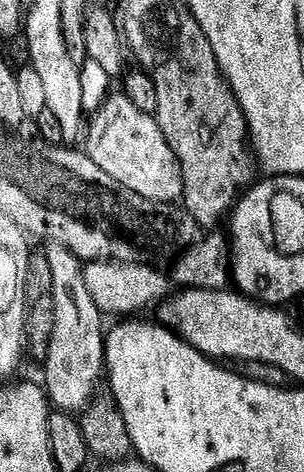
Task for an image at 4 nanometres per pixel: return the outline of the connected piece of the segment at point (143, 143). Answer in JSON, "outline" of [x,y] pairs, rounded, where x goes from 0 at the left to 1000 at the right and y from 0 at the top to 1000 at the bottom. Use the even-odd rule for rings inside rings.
{"outline":[[[362,199],[332,218],[332,229],[303,239],[299,252],[289,256],[286,288],[293,280],[293,299],[273,307],[276,320],[299,335],[299,343],[313,343],[313,352],[326,352],[326,360],[339,360],[339,369],[352,369],[352,377],[398,390],[418,403],[487,424],[539,432],[592,426],[609,405],[609,388],[595,375],[589,343],[576,335],[563,309],[533,292],[530,273],[520,271],[513,252],[490,250],[480,263],[464,263],[474,254],[477,237],[457,222],[434,220],[411,203]]]}

